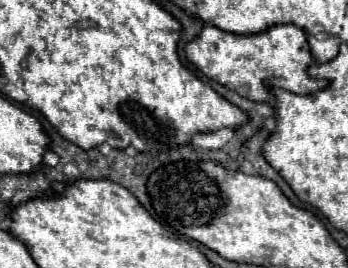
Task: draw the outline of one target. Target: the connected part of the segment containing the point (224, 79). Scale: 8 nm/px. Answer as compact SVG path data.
M204 24L202 32L184 46L184 52L204 76L254 102L268 102L270 94L264 82L294 94L312 94L328 84L308 76L306 70L312 64L310 46L304 32L292 24L278 24L258 34L232 34Z

